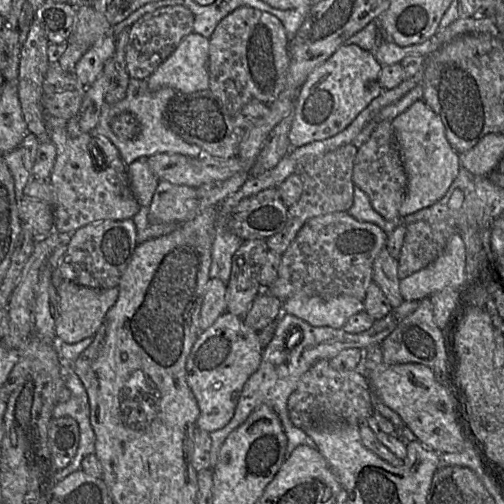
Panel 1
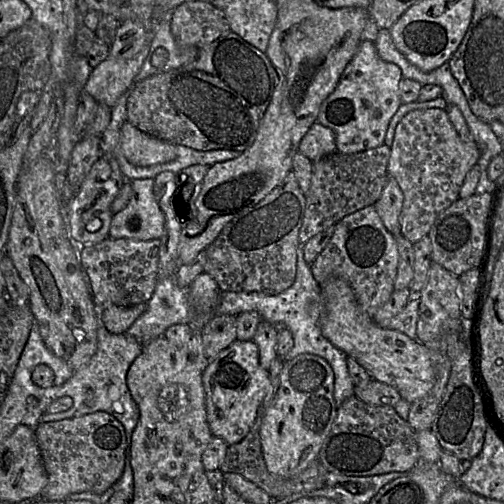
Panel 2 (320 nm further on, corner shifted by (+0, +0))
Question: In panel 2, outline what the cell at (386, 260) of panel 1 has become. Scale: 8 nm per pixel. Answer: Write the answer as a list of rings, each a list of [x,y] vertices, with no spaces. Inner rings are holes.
[[[388,179],[375,208],[386,229],[396,238],[400,232],[399,217],[404,195],[397,181]]]

